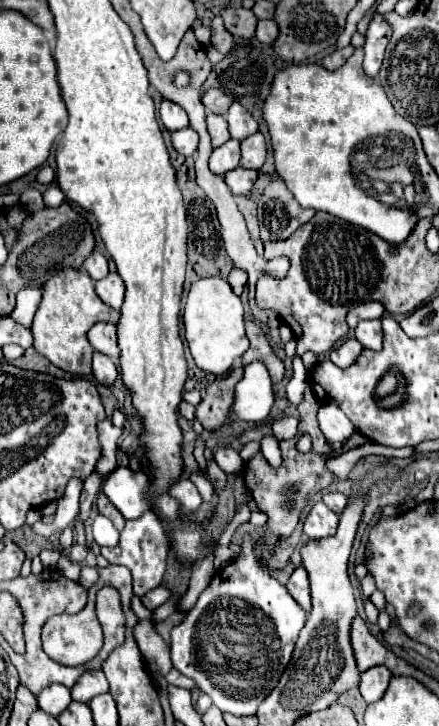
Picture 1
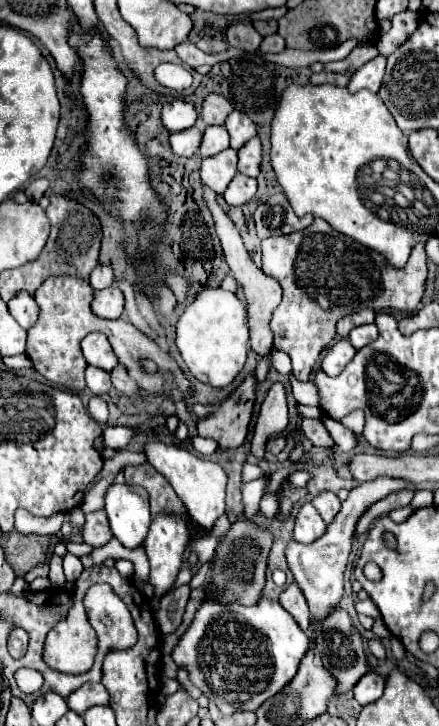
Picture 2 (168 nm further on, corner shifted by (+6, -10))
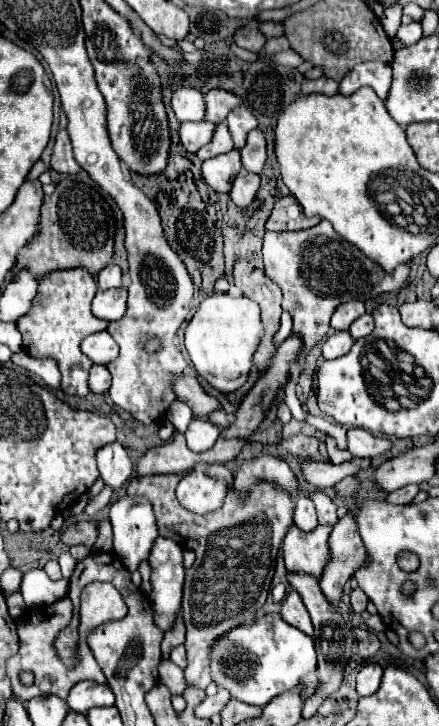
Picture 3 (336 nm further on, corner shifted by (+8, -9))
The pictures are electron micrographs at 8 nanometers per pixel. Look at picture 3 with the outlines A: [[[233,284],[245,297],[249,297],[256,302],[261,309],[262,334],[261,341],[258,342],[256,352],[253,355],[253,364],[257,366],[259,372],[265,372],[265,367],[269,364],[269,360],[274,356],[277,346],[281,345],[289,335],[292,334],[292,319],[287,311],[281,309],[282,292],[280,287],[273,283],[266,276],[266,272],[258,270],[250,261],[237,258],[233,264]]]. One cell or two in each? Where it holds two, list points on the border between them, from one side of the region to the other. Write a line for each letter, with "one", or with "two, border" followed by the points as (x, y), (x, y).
A: two, border (283, 311), (280, 315), (277, 331), (272, 337), (272, 341), (276, 346)

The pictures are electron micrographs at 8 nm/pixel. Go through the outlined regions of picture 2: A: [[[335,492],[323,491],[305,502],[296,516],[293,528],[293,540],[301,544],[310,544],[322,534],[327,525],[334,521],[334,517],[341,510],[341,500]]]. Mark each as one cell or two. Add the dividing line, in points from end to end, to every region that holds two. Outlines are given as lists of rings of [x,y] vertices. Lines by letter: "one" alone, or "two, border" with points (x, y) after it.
A: two, border (311, 502), (311, 505), (326, 525)

